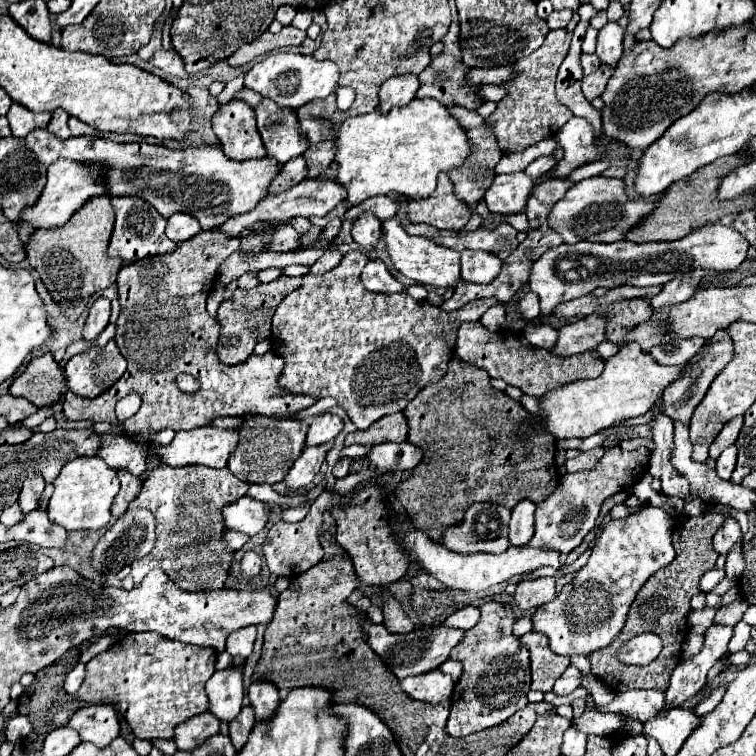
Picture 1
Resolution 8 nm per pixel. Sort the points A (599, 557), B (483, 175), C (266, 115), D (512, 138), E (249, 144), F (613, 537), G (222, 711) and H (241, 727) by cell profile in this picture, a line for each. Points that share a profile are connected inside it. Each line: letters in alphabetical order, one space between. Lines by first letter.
A F
B
C
D
E
G
H

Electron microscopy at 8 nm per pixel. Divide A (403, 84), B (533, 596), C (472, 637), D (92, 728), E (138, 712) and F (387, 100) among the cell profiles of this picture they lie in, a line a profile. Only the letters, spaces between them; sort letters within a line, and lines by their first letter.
A F
B
C
D
E

